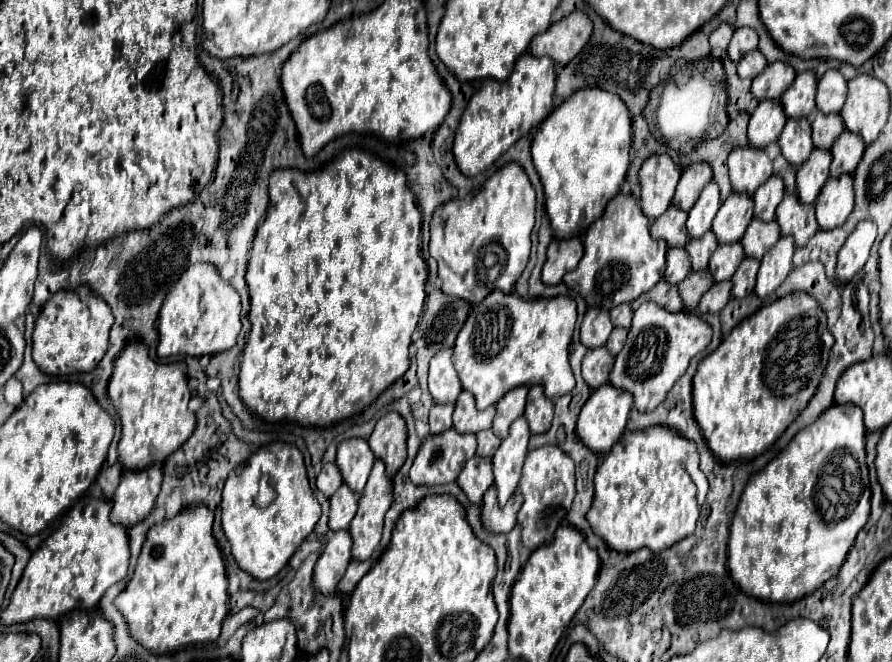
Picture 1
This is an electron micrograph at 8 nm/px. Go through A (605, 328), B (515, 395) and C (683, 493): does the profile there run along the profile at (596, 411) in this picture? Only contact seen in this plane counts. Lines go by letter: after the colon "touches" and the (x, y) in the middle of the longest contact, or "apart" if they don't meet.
A: apart
B: apart
C: touches (615, 443)

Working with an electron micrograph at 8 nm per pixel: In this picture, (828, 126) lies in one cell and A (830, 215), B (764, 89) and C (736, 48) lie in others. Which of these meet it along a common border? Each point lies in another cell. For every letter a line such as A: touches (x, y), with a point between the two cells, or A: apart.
A: apart
B: apart
C: apart

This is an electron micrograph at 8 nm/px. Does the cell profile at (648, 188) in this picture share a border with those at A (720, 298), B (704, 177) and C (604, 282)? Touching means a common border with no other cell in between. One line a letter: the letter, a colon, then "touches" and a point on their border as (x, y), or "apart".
A: apart
B: touches (677, 185)
C: touches (641, 210)

